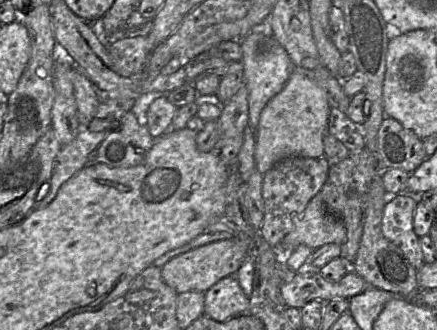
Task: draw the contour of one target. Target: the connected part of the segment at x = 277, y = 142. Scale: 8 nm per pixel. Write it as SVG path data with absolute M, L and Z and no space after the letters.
M295 68L284 88L260 114L254 150L256 169L264 174L279 161L293 156L325 157L323 136L328 131L329 111L326 92Z

